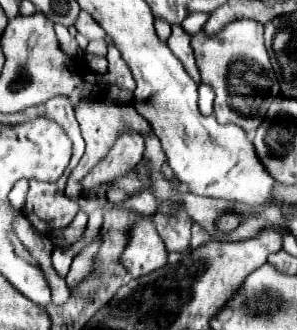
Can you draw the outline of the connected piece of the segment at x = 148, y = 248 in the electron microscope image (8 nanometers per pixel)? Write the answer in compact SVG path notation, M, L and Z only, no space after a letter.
M141 217L129 229L129 241L121 253L121 265L133 279L149 275L167 263L167 249L151 217Z

